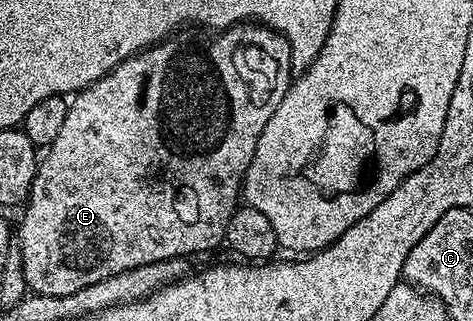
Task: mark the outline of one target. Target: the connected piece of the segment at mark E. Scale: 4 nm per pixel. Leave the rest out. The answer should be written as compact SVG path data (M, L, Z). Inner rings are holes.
M237 25L221 30L217 35L220 36L205 51L196 51L194 44L187 43L184 39L176 39L177 37L153 43L119 63L115 69L91 83L89 87L75 92L74 98L68 104L66 122L62 124L62 130L46 148L45 155L48 156L45 159L43 156L42 162L37 166L32 189L26 200L28 208L20 219L20 231L18 227L18 246L22 253L29 292L52 301L62 298L63 295L75 297L83 287L106 281L126 269L150 265L154 261L193 257L192 255L200 255L203 251L212 251L224 243L224 230L241 198L244 174L252 164L258 137L262 137L266 121L274 117L274 109L282 105L282 97L286 97L288 88L292 86L294 68L292 47L288 44L288 39L271 27Z

